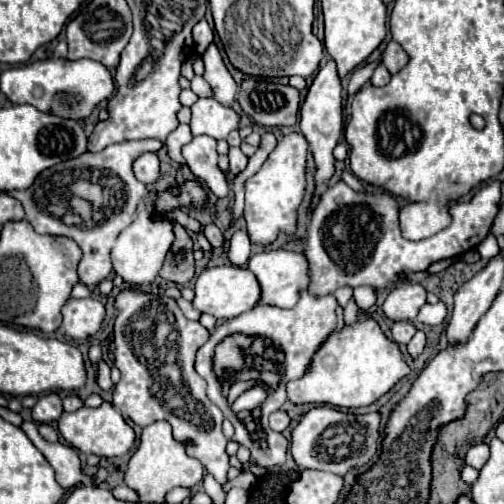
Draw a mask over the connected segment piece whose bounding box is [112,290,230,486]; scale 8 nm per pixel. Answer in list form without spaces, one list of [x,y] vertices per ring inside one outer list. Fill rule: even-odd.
[[[124,290],[116,298],[116,324],[114,324],[114,364],[122,372],[120,382],[114,386],[114,408],[126,414],[138,426],[150,426],[156,420],[166,420],[172,426],[176,440],[192,440],[190,456],[196,456],[204,468],[216,478],[218,484],[228,482],[228,454],[226,436],[222,434],[222,412],[206,396],[206,380],[194,370],[194,356],[198,348],[208,340],[208,330],[200,322],[188,320],[178,304],[168,296],[142,294],[136,290]],[[170,312],[174,314],[174,330],[170,330]],[[176,334],[178,366],[182,370],[182,392],[166,392],[166,344]]]

